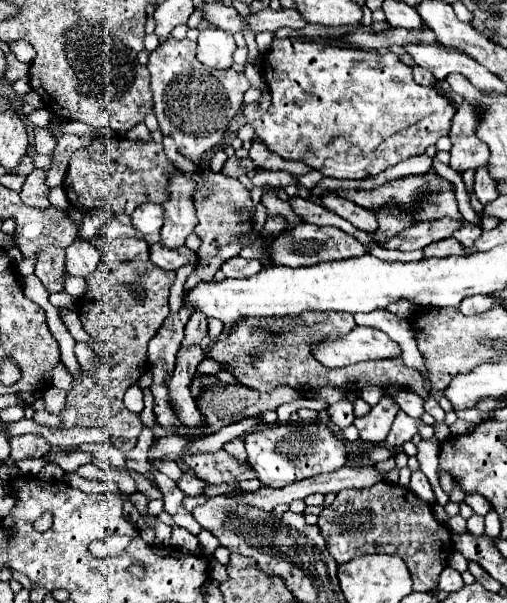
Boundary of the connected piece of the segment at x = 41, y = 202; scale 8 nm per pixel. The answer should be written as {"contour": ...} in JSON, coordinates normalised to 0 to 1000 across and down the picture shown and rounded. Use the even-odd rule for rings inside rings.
{"contour":[[[67,280],[51,294],[43,317],[39,317],[39,330],[47,333],[47,340],[67,343],[67,347],[95,347],[99,343],[99,333],[91,327],[95,307],[87,303],[87,294],[91,294],[91,284],[83,284],[83,280]]]}

